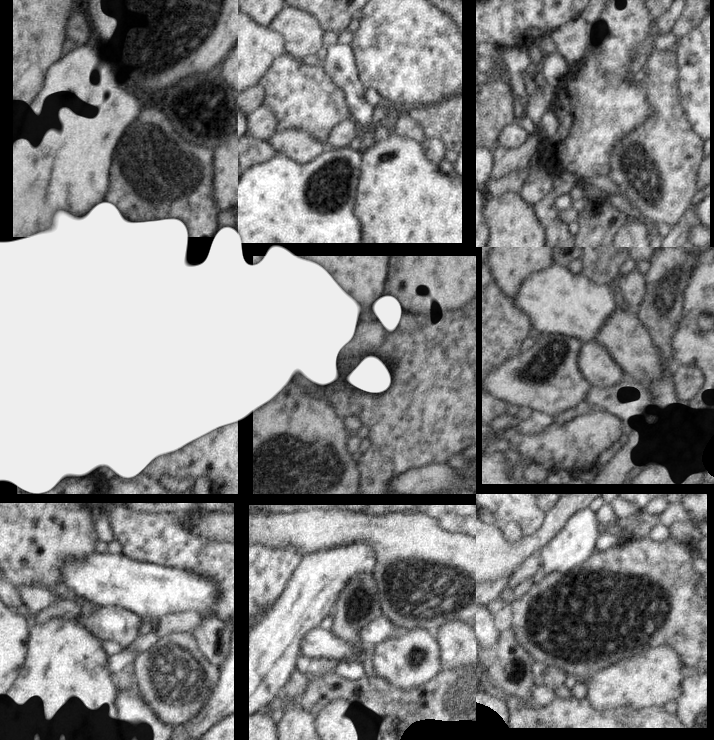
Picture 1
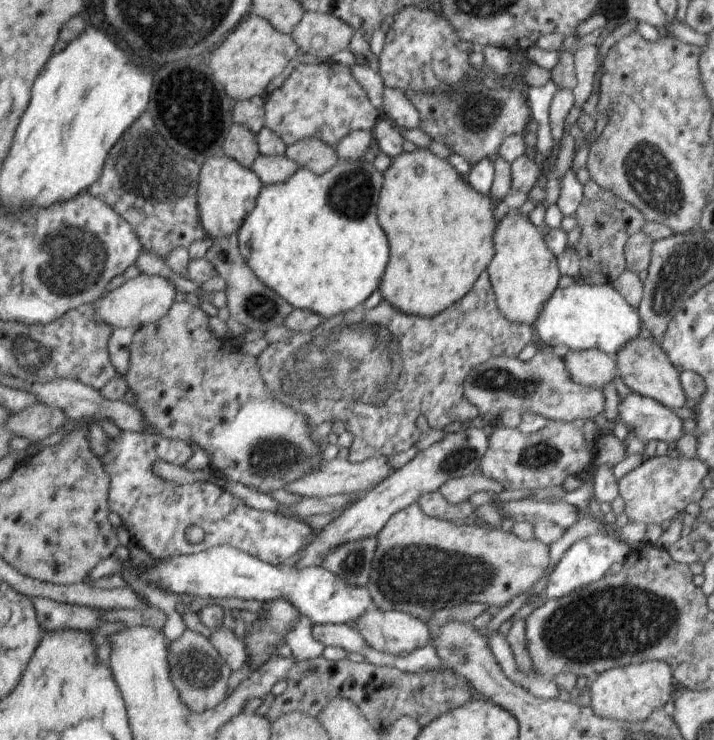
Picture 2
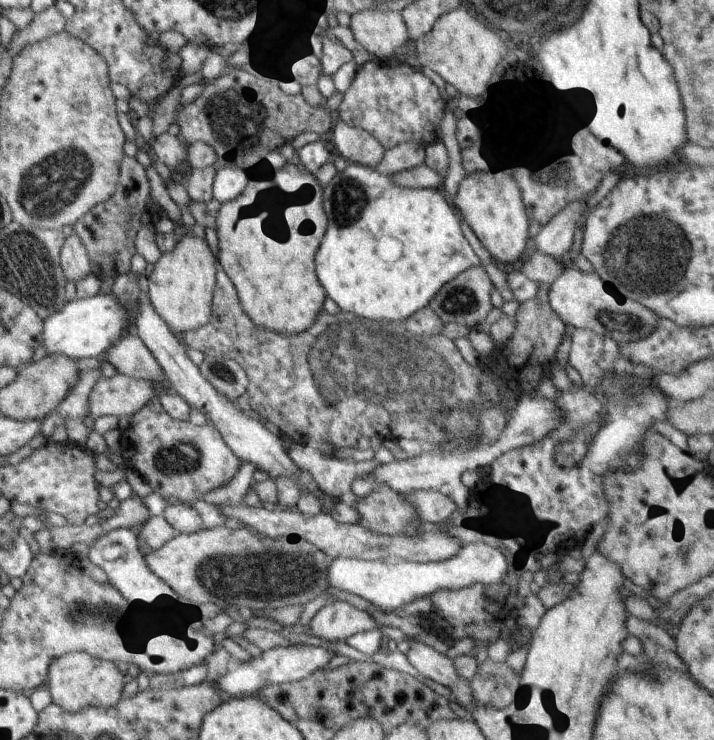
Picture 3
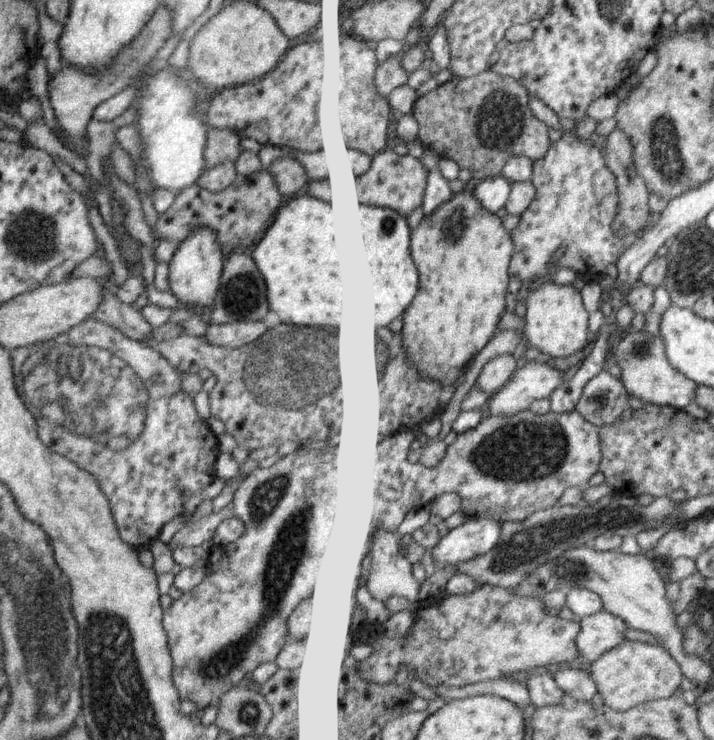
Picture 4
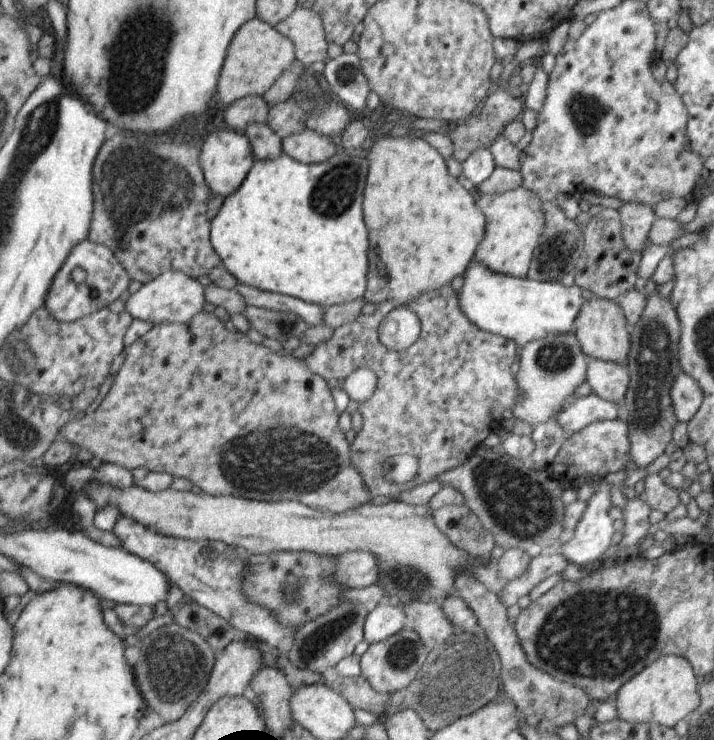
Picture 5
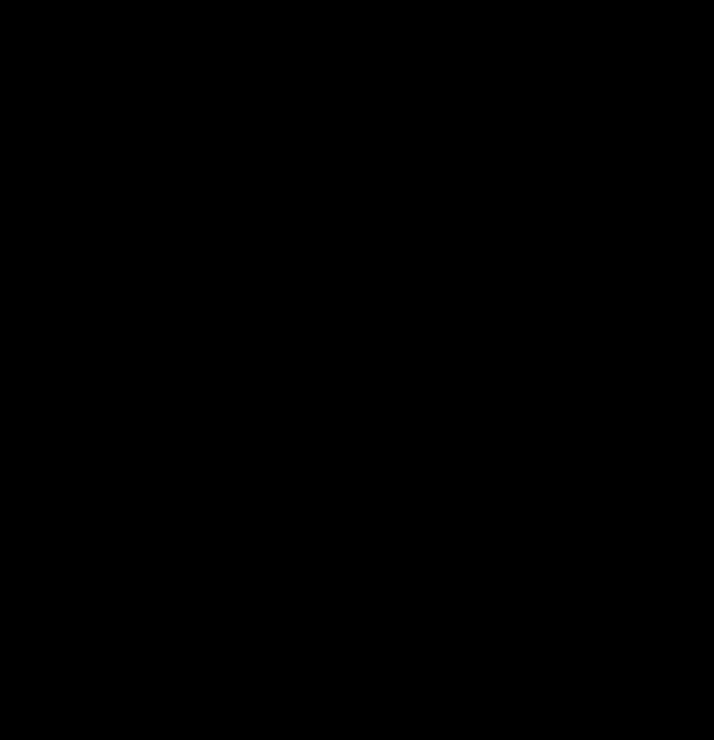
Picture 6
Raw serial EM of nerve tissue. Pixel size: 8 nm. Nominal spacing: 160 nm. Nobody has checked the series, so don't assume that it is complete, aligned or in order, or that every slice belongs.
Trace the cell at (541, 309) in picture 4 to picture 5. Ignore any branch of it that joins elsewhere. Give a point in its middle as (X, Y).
(514, 221)

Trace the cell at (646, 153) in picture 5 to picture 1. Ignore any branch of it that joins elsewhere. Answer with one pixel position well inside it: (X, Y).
(596, 104)

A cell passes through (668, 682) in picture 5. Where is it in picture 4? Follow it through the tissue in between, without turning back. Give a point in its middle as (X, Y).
(632, 673)

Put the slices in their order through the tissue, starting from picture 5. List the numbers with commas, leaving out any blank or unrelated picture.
5, 1, 2, 3, 4

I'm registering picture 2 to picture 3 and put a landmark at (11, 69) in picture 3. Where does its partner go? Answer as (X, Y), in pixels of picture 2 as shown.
(702, 69)

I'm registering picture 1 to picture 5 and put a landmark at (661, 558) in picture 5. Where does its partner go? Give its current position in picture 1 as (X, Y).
(654, 545)

